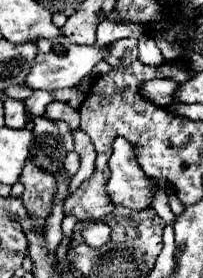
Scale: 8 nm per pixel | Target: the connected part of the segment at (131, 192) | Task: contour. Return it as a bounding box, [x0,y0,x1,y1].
[106,139,156,211]

